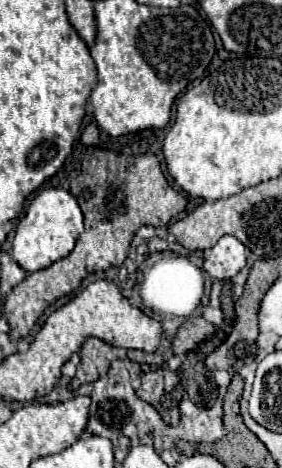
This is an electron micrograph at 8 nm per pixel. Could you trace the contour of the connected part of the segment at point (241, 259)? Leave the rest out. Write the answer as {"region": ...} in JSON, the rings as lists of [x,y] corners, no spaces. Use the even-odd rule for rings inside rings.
{"region":[[[225,235],[205,257],[203,269],[213,279],[231,279],[245,267],[245,261],[247,261],[247,247],[237,237]]]}

